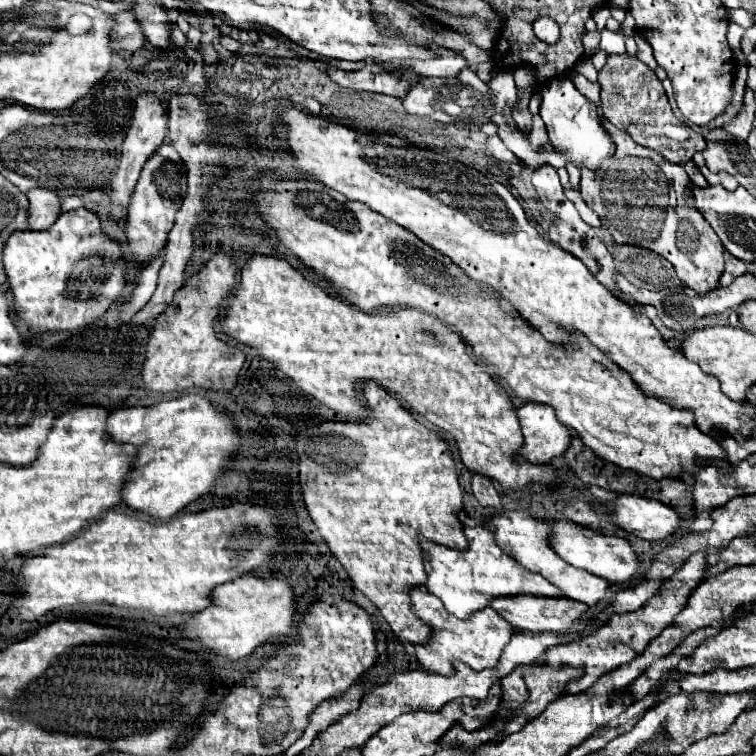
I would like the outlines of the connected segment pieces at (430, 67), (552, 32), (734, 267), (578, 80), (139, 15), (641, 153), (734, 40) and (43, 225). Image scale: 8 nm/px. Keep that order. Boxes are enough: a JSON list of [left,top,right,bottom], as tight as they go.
[[375,46,465,78],[535,16,560,44],[719,251,747,284],[573,74,601,104],[133,6,169,48],[603,120,657,160],[727,22,743,54],[27,188,61,230]]

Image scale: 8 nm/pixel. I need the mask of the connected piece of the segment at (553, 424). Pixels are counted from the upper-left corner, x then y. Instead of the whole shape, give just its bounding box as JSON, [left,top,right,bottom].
[517,402,571,464]

